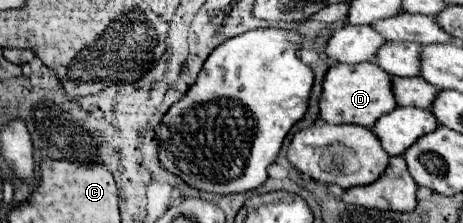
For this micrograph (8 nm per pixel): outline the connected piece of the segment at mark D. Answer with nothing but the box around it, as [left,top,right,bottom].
[318,62,396,128]

